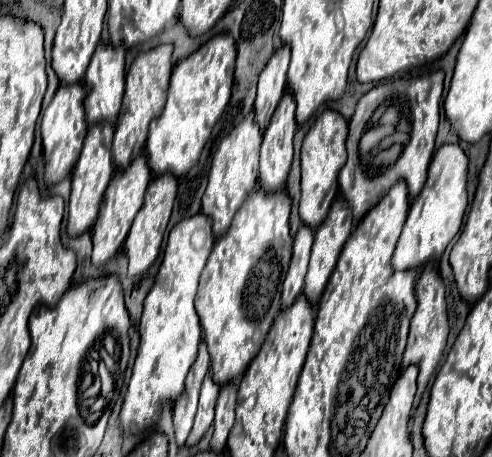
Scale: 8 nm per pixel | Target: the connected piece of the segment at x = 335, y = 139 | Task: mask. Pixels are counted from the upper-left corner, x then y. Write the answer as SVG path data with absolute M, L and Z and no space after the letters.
M324 110L304 138L300 152L300 160L302 160L300 218L312 230L316 230L322 224L322 220L328 216L330 204L338 194L338 172L346 162L346 134L348 134L348 124L344 116L334 110Z

